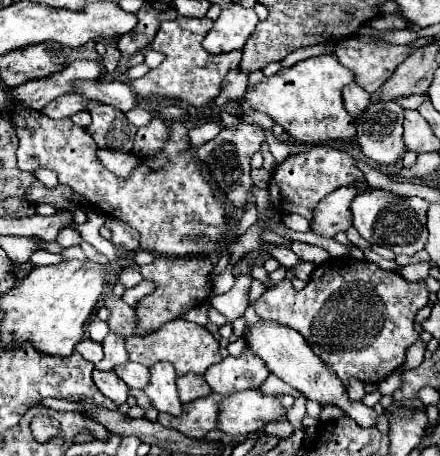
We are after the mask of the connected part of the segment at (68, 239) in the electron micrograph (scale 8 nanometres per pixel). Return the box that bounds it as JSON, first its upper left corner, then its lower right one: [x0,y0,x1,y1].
[56,228,82,248]

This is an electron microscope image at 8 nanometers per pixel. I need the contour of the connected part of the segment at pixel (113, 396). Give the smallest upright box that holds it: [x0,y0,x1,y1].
[94,370,128,406]

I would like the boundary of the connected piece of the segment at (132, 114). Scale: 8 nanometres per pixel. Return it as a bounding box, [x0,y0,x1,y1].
[126,106,152,128]

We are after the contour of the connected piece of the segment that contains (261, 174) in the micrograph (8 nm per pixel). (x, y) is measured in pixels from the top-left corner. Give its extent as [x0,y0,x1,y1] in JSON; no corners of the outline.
[252,168,270,188]

